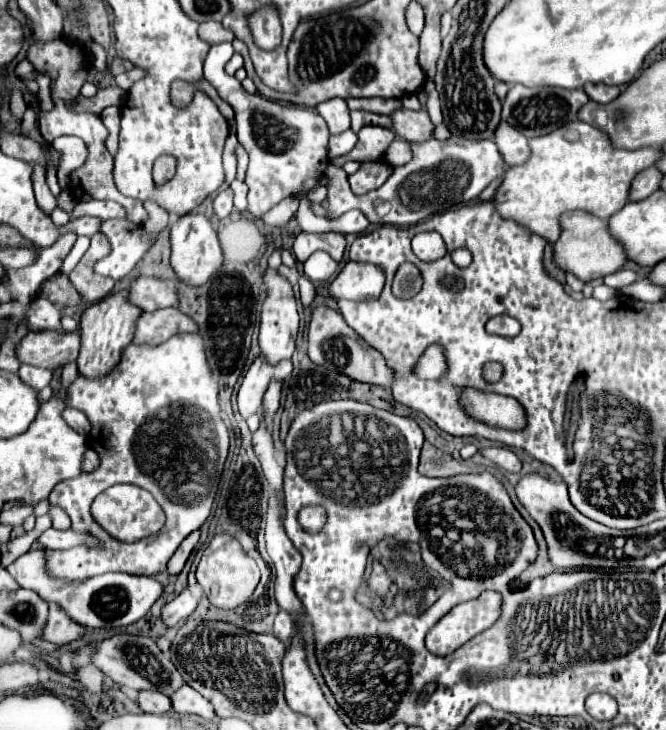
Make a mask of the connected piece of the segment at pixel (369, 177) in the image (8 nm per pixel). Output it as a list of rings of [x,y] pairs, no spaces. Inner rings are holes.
[[[383,161],[363,163],[357,173],[349,175],[349,185],[351,185],[353,193],[363,195],[367,191],[381,187],[389,179],[391,173],[393,173],[393,167],[389,163],[383,163]]]

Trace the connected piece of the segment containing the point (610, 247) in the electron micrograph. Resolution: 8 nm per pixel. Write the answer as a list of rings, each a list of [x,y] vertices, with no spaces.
[[[569,211],[561,215],[561,227],[561,237],[553,245],[553,257],[563,271],[575,273],[581,281],[593,281],[627,265],[629,257],[625,253],[625,247],[609,233],[607,219],[599,219],[595,215],[589,215],[587,211]]]

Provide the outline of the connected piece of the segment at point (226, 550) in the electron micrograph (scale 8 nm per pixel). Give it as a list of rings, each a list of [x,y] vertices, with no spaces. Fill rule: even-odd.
[[[217,533],[209,541],[209,545],[203,551],[203,557],[197,565],[197,581],[201,583],[209,601],[215,607],[235,609],[237,605],[245,603],[251,597],[251,593],[255,591],[255,587],[259,583],[259,567],[249,555],[245,555],[241,543],[235,537],[231,537],[227,533]]]

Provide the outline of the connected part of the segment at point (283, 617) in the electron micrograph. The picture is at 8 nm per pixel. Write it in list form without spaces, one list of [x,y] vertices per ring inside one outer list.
[[[279,611],[277,617],[275,617],[275,625],[273,625],[273,635],[277,639],[281,639],[285,645],[291,643],[291,633],[293,633],[293,621],[289,617],[287,611]]]

